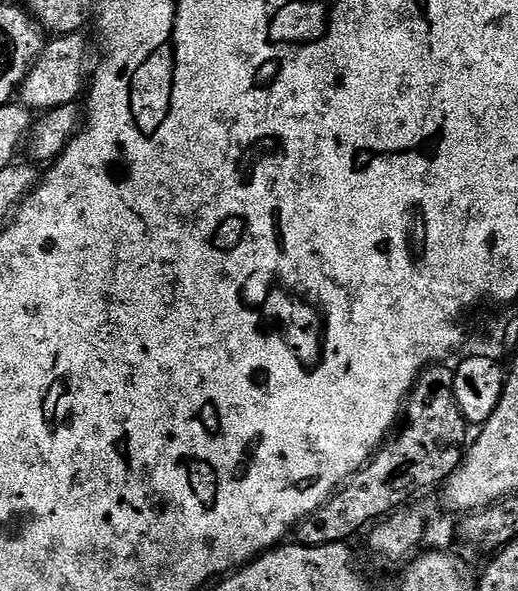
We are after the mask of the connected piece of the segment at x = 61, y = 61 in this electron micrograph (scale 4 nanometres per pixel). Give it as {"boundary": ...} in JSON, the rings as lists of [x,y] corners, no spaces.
{"boundary":[[[80,32],[56,36],[45,45],[20,85],[19,105],[33,112],[51,112],[54,108],[76,102],[79,94],[81,97],[85,93],[92,75],[98,69],[98,50],[95,45],[92,47],[84,36]]]}

